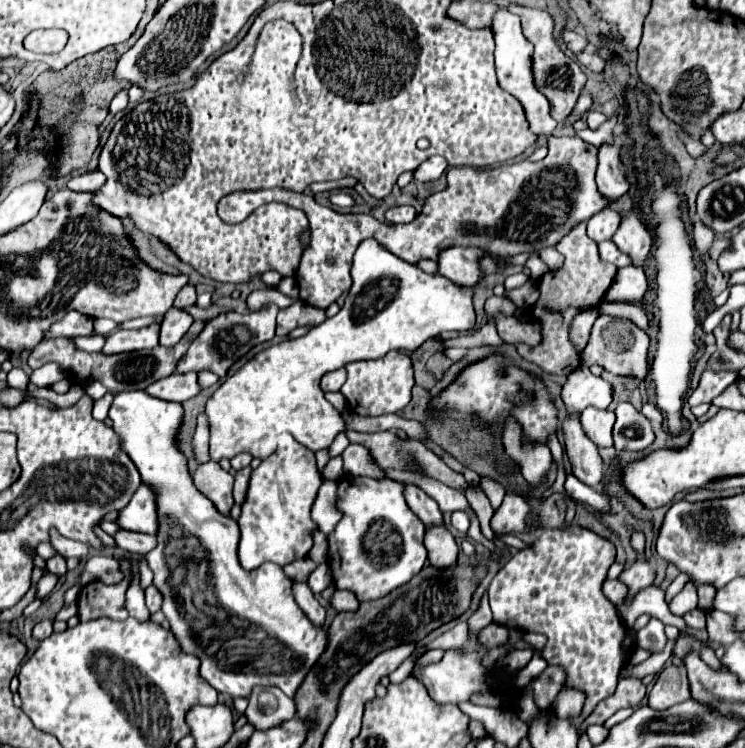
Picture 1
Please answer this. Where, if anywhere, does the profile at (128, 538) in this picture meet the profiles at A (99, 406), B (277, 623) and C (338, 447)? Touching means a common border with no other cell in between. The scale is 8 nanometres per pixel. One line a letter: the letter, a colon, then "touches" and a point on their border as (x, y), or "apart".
A: apart
B: touches (154, 547)
C: apart

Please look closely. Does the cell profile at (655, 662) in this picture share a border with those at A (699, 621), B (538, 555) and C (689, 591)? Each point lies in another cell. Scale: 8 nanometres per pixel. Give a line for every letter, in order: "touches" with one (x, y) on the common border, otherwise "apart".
A: apart
B: touches (621, 668)
C: apart

